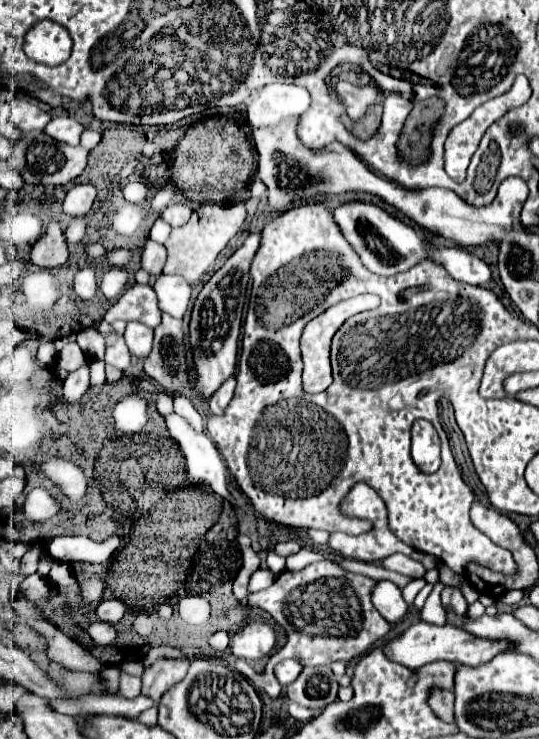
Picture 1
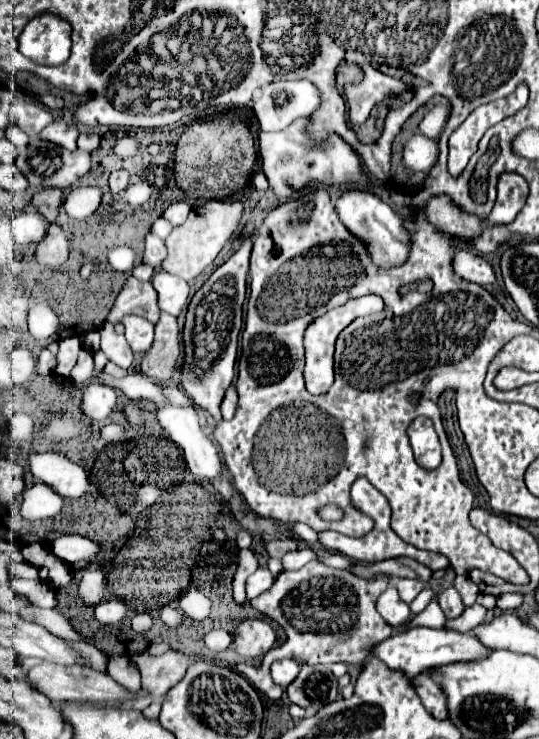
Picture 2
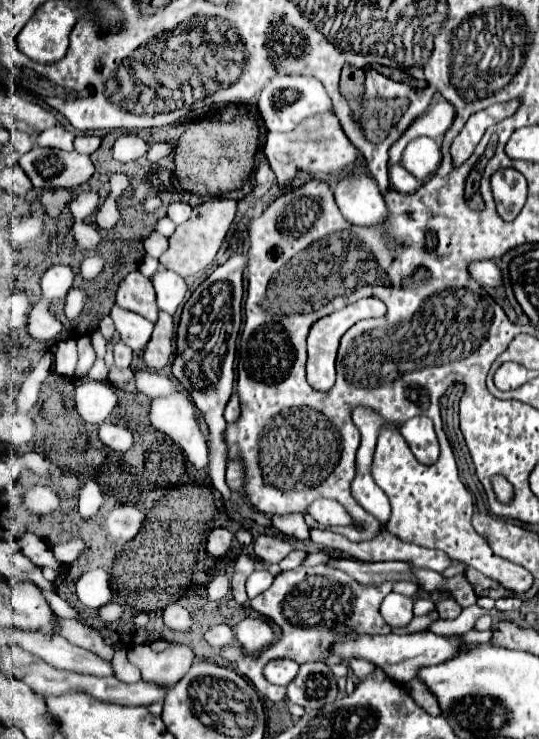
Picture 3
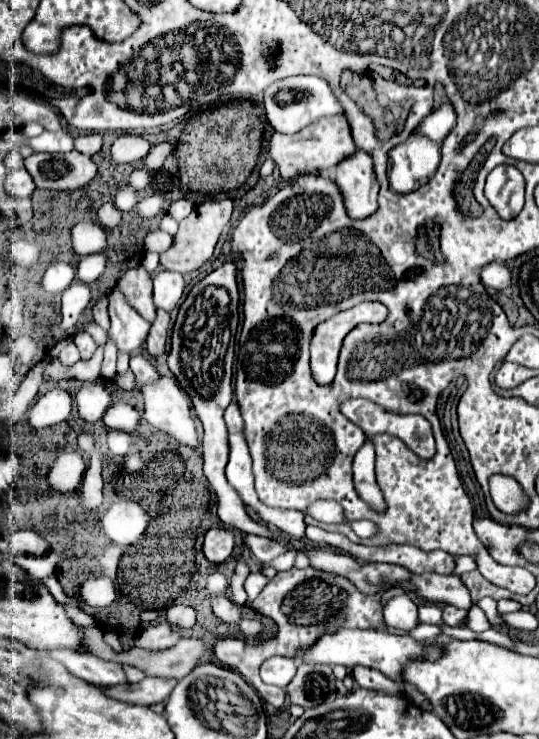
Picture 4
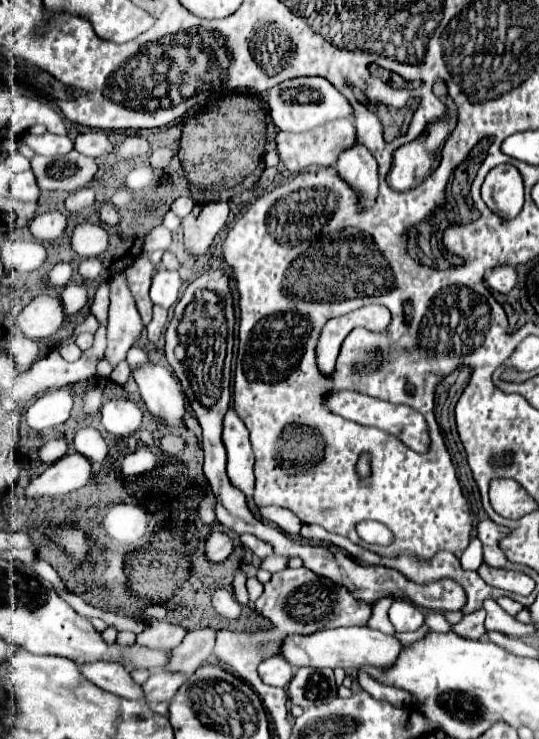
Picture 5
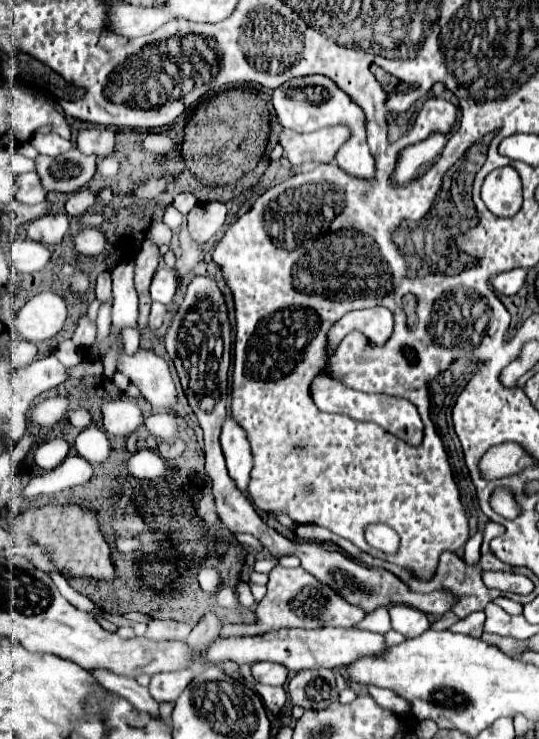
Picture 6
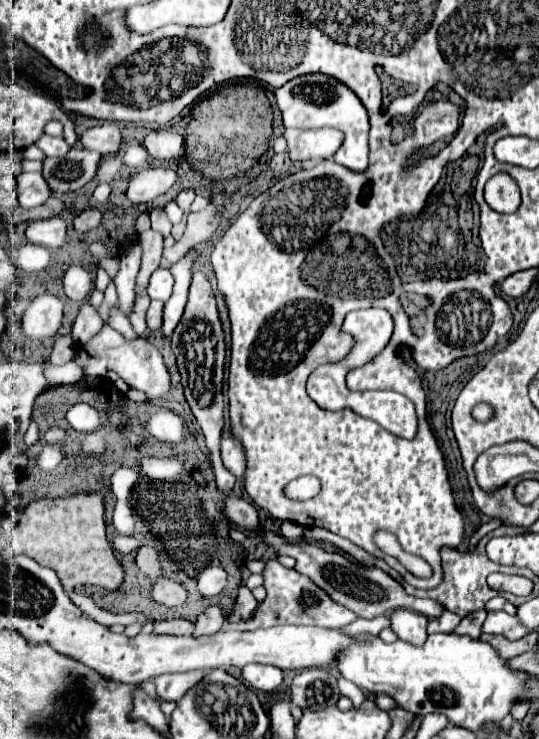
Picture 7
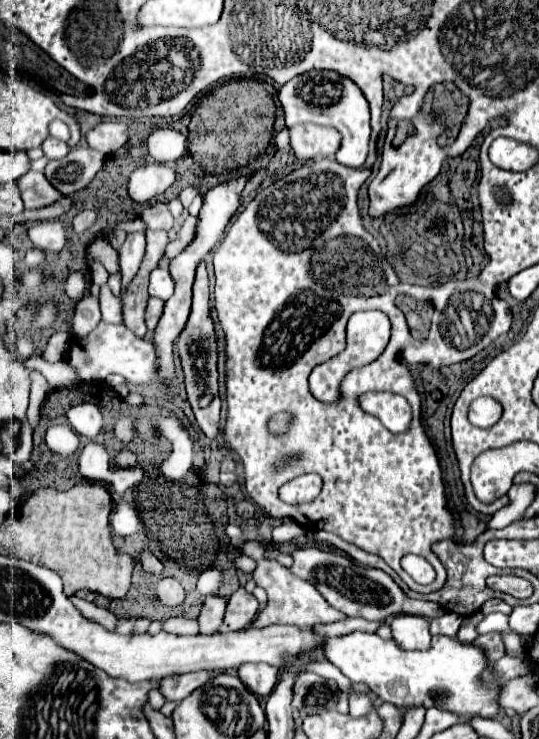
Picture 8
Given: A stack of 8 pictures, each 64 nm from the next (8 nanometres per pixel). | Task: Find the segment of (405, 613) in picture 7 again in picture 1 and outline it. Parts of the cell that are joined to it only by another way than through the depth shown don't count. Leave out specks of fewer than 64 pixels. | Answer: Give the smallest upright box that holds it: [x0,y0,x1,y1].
[372,580,408,624]

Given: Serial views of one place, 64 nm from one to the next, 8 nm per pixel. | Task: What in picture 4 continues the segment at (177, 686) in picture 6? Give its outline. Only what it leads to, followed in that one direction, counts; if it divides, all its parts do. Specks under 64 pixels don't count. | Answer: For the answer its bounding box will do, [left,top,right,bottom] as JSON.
[98,678,176,706]

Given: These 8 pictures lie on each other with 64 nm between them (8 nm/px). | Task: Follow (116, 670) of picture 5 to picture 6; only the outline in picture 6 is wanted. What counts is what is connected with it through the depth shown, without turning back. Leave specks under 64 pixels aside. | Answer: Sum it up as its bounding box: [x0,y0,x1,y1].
[90,668,158,716]

